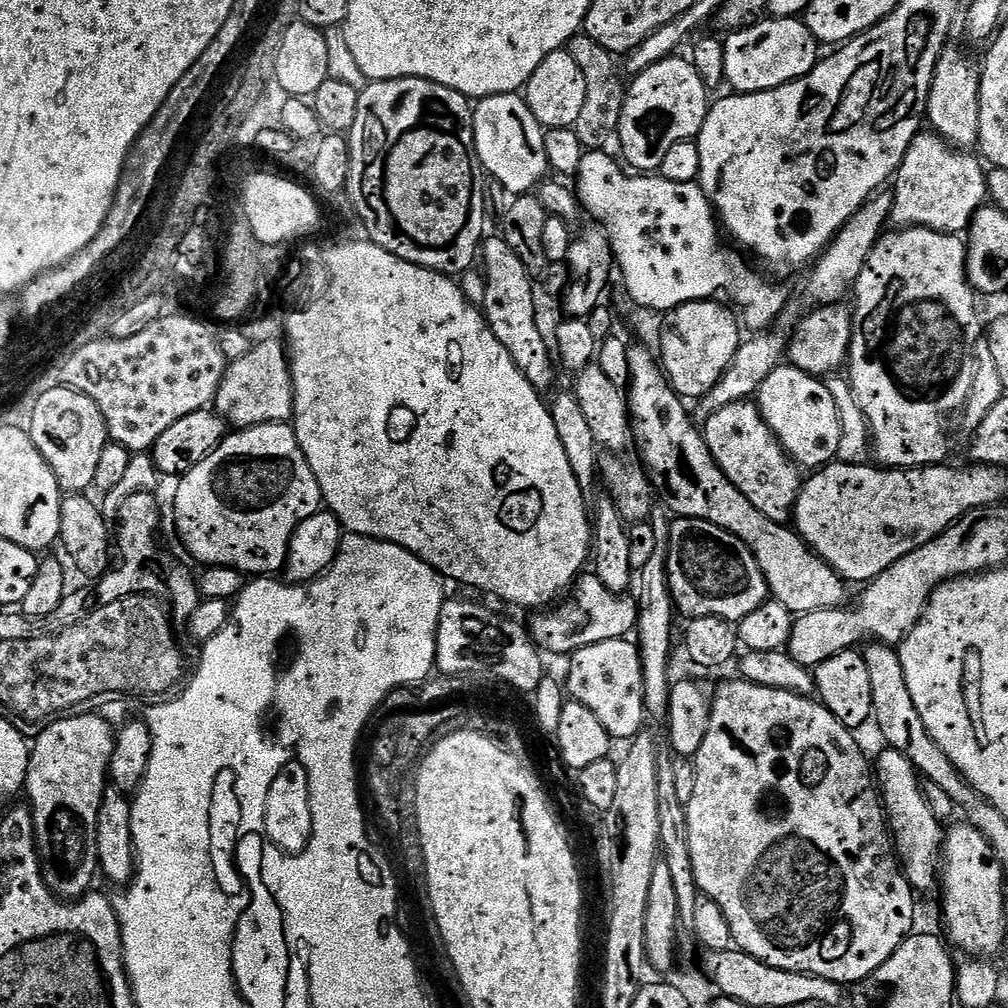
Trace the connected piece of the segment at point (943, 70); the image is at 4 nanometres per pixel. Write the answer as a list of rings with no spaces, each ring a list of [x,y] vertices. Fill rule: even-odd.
[[[955,46],[944,49],[932,79],[926,117],[931,131],[948,141],[953,148],[972,150],[980,142],[980,83],[982,64],[978,59],[959,52]]]

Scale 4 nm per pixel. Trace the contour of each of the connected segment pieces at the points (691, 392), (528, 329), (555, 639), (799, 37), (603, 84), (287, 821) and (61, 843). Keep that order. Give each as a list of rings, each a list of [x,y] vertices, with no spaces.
[[[699,300],[683,304],[665,317],[658,349],[660,361],[669,384],[683,399],[703,399],[732,365],[742,343],[740,326],[733,313],[735,311],[721,301]]]
[[[502,236],[489,237],[482,246],[482,272],[486,278],[486,300],[482,311],[488,328],[513,358],[515,365],[539,392],[546,392],[556,378],[556,362],[536,318],[533,277]]]
[[[594,574],[581,575],[574,591],[563,603],[551,610],[537,611],[533,615],[536,617],[533,618],[532,624],[530,623],[530,635],[537,648],[545,653],[553,652],[556,656],[562,655],[563,652],[571,654],[580,648],[594,646],[594,642],[631,637],[637,627],[638,604],[630,597],[628,594],[606,590],[606,586],[602,586],[602,582]]]
[[[781,16],[779,18],[764,18],[759,24],[750,28],[743,28],[733,32],[723,41],[724,45],[724,75],[725,81],[733,84],[737,93],[765,92],[774,90],[778,86],[786,86],[795,80],[802,80],[809,76],[817,66],[822,56],[822,48],[816,36],[808,29],[803,19],[795,16]]]
[[[578,34],[570,41],[570,51],[574,62],[582,66],[582,75],[586,78],[586,106],[578,116],[578,122],[573,131],[578,134],[587,151],[603,151],[609,146],[612,138],[619,133],[620,115],[624,109],[626,95],[626,80],[620,77],[620,68],[616,65],[617,57],[606,46],[602,46],[587,34]]]
[[[288,748],[288,760],[284,760],[282,770],[278,770],[278,778],[274,778],[274,786],[270,786],[268,796],[264,796],[264,833],[284,860],[300,860],[300,856],[308,856],[308,848],[312,848],[312,840],[316,840],[312,771],[304,756],[300,756],[300,764],[296,764],[296,751],[298,748]]]
[[[100,714],[72,715],[72,716],[66,717],[64,720],[56,720],[55,722],[53,722],[53,724],[51,724],[51,726],[49,726],[49,728],[47,728],[46,730],[42,730],[40,732],[40,735],[35,737],[34,743],[31,745],[31,748],[30,748],[30,759],[28,762],[28,779],[26,781],[26,796],[28,792],[29,802],[27,801],[27,803],[30,805],[30,811],[31,811],[32,818],[36,826],[36,847],[41,857],[43,857],[44,859],[43,864],[42,864],[42,867],[45,871],[44,880],[45,882],[48,883],[48,888],[52,892],[55,892],[57,896],[63,898],[65,901],[68,901],[68,902],[75,902],[89,895],[89,893],[93,891],[92,883],[95,882],[96,876],[98,880],[98,873],[100,872],[100,859],[98,858],[98,814],[100,813],[100,807],[102,806],[104,802],[104,793],[110,784],[110,769],[112,767],[112,755],[114,754],[114,748],[116,746],[116,734],[117,734],[117,729],[115,727],[112,728],[111,722],[108,720],[103,720],[102,716],[103,715],[100,715]]]

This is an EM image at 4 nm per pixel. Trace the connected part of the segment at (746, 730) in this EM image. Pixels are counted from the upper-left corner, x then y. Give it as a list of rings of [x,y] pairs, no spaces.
[[[735,678],[729,684],[721,686],[712,696],[712,717],[710,718],[710,726],[706,730],[706,738],[702,742],[702,746],[698,750],[698,754],[694,757],[696,766],[696,783],[694,785],[694,795],[690,797],[690,802],[686,806],[689,826],[689,844],[690,857],[694,868],[694,878],[697,880],[699,891],[703,895],[709,896],[714,902],[718,902],[718,906],[722,906],[722,914],[726,914],[726,922],[730,922],[730,930],[732,931],[732,943],[737,949],[746,954],[750,954],[754,958],[758,958],[762,962],[766,962],[775,968],[782,970],[790,970],[791,972],[805,972],[811,976],[818,978],[826,978],[833,980],[836,984],[845,986],[855,986],[860,981],[865,980],[870,974],[874,974],[874,970],[878,970],[878,966],[882,966],[882,962],[886,962],[890,958],[890,954],[894,954],[894,950],[898,950],[898,946],[904,942],[906,937],[913,931],[912,923],[916,920],[916,900],[914,889],[910,886],[910,882],[904,877],[904,869],[896,855],[894,847],[894,837],[888,827],[888,818],[884,811],[882,797],[878,791],[877,781],[874,779],[874,768],[864,757],[864,752],[860,749],[860,744],[855,740],[853,729],[842,726],[842,722],[838,722],[838,718],[834,718],[834,714],[830,714],[830,710],[826,710],[819,699],[809,698],[807,696],[799,696],[793,692],[786,690],[774,690],[766,686],[758,686],[757,684],[749,684],[743,678]]]

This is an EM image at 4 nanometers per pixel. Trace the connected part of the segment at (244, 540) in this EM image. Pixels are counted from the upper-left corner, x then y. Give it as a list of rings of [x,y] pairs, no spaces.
[[[288,422],[259,424],[253,428],[241,428],[225,435],[223,442],[205,460],[198,462],[198,466],[194,466],[194,470],[190,470],[185,476],[179,477],[178,483],[180,485],[176,488],[176,532],[180,535],[185,550],[198,563],[204,564],[203,566],[232,568],[234,571],[247,574],[252,578],[264,578],[269,574],[279,573],[288,561],[288,548],[291,546],[292,536],[298,530],[299,524],[305,522],[315,512],[321,511],[322,508],[318,478],[314,478],[314,470],[310,470],[310,462],[298,442],[295,427]]]

